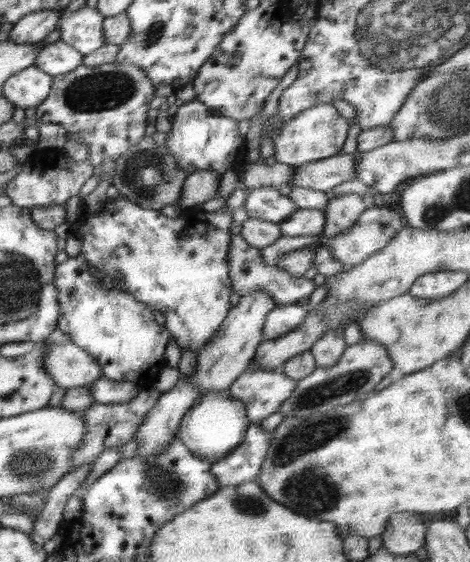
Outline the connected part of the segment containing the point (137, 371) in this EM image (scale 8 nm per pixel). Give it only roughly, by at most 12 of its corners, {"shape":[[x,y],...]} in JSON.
{"shape":[[86,260],[56,266],[57,328],[135,383],[167,366],[171,335]]}

